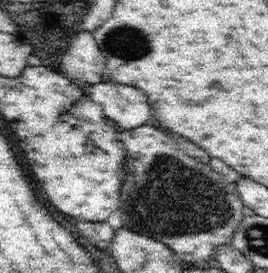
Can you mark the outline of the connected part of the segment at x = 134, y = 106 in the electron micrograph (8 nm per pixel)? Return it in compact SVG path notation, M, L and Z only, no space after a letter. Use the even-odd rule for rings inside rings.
M104 79L92 85L90 96L94 102L102 105L108 118L118 122L126 130L146 124L152 116L146 94L136 86L116 84Z

